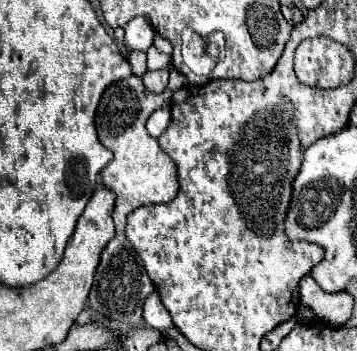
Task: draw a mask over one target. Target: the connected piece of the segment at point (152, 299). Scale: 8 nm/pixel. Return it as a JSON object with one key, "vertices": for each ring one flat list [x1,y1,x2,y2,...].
{"vertices":[[154,290,146,302,144,302,144,322,150,326,150,328,156,328,156,330,166,330,172,326,172,320,170,320,170,314,166,312,158,292]]}

